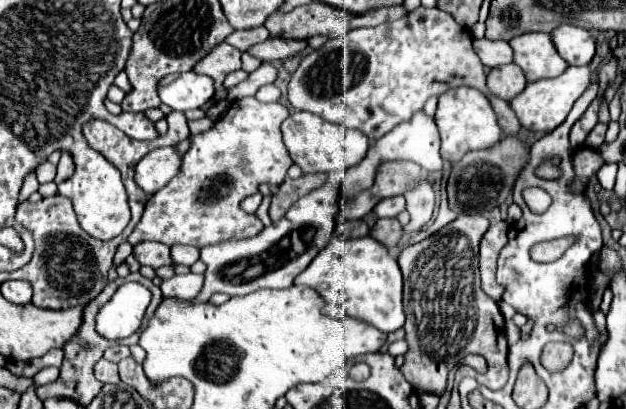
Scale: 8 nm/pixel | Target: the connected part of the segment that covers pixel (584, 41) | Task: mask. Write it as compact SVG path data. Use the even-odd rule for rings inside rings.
M559 25L551 31L551 41L569 65L587 65L595 55L595 41L583 27Z

